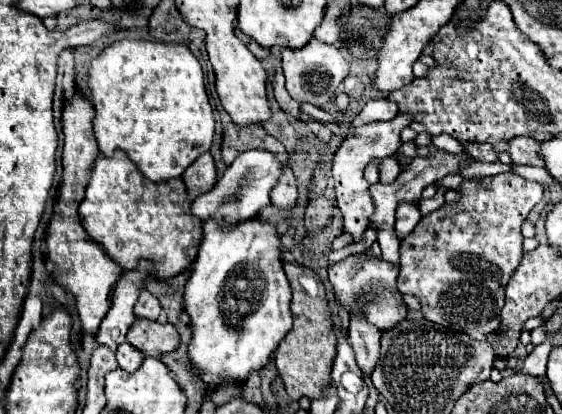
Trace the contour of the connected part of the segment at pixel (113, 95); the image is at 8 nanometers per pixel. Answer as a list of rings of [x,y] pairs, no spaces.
[[[119,40],[91,60],[87,68],[87,84],[91,92],[89,100],[95,108],[93,130],[99,150],[105,156],[111,156],[113,150],[121,148],[137,164],[143,176],[153,182],[167,182],[179,178],[197,156],[209,152],[215,134],[213,108],[205,92],[201,64],[185,44]]]

